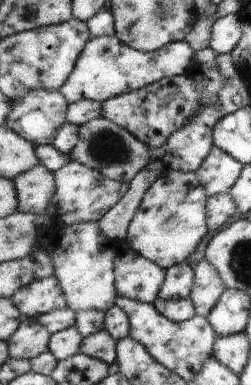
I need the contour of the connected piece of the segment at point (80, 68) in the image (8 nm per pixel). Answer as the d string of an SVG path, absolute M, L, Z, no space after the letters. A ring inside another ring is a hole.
M119 36L92 37L92 44L84 47L84 56L76 65L76 72L59 88L59 91L73 103L82 99L90 99L101 104L112 97L124 93L139 91L147 84L158 83L162 79L170 79L185 73L194 62L195 51L185 40L167 44L158 51L142 52L124 44Z

